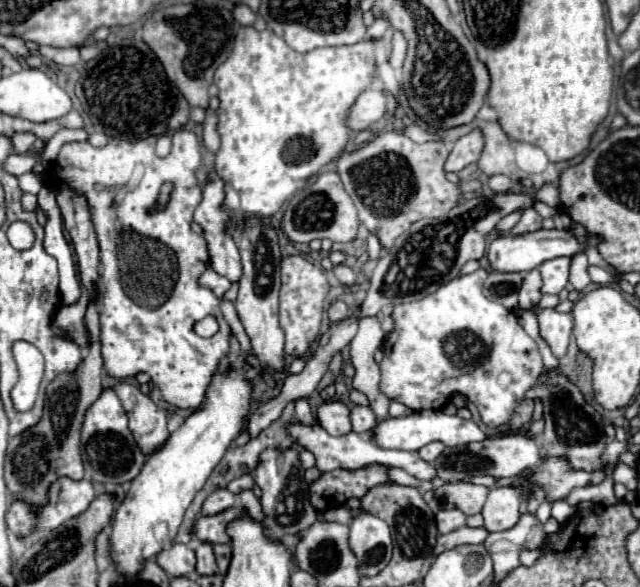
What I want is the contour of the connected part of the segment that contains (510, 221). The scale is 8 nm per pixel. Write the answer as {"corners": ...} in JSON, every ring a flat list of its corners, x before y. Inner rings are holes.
{"corners":[[517,209,517,211,513,211,513,213,509,213,507,217,503,217,503,219,499,221,499,225,497,225,497,229,503,229,503,231,509,231,509,229,513,229,513,227,517,225,517,221,521,219,521,213,523,213,523,209]]}

